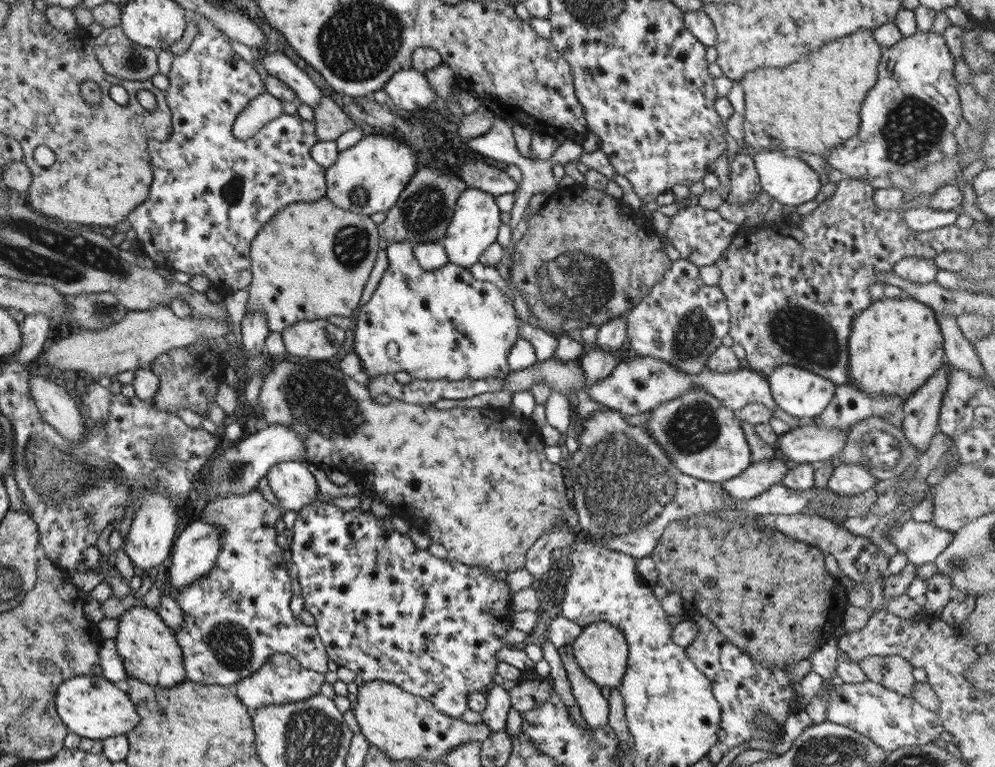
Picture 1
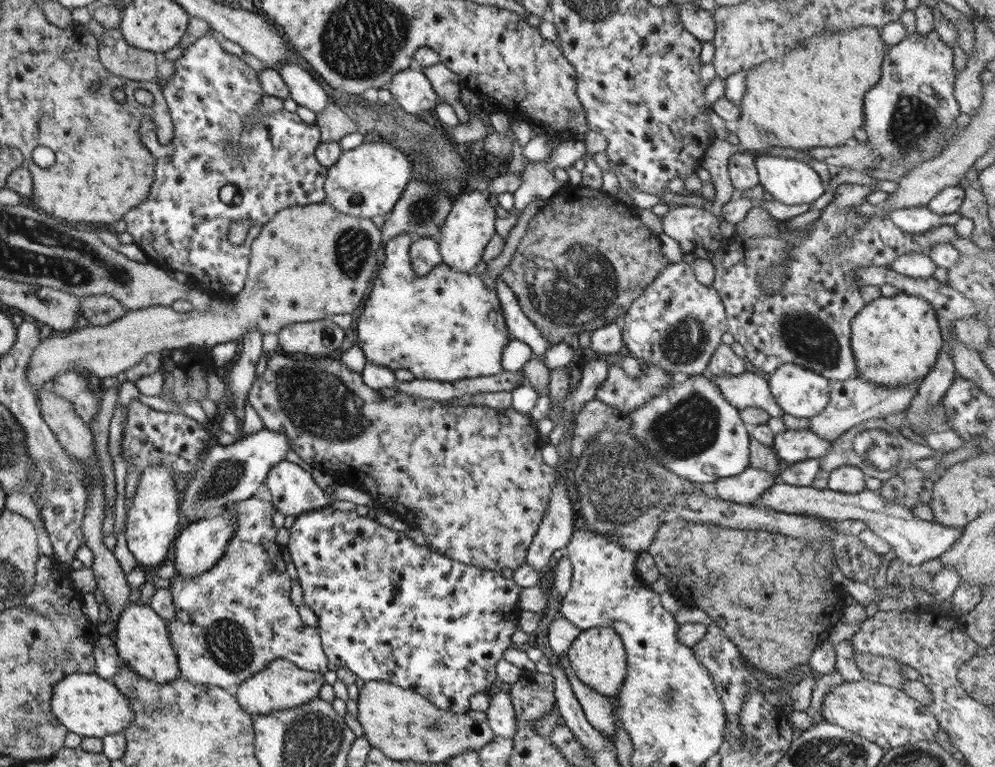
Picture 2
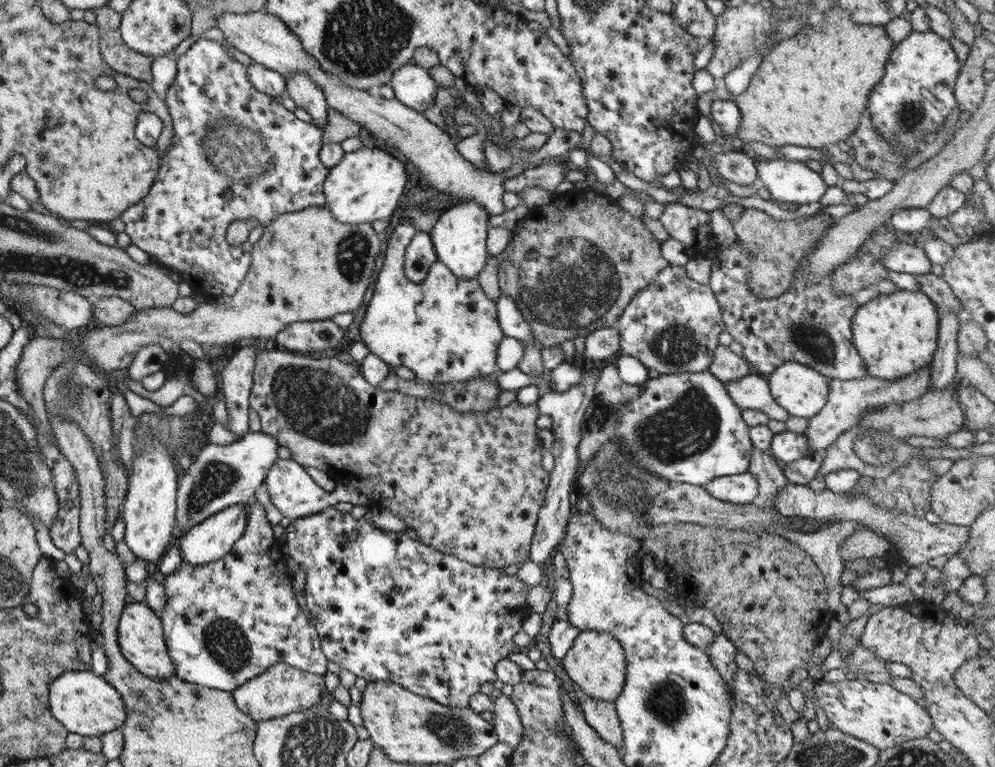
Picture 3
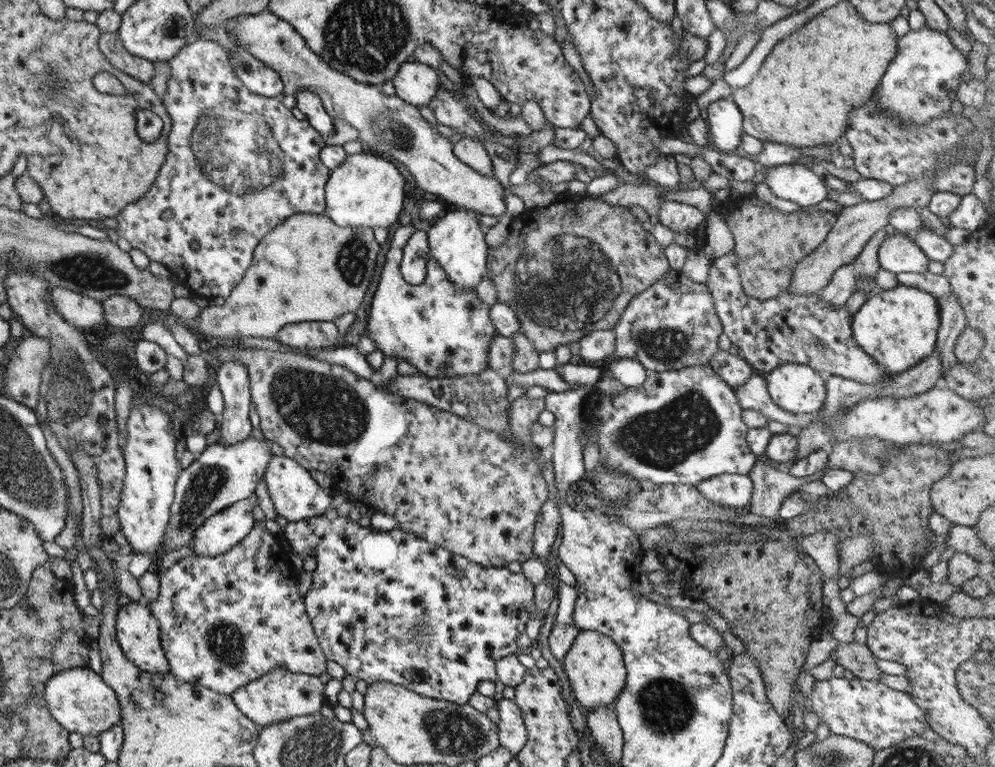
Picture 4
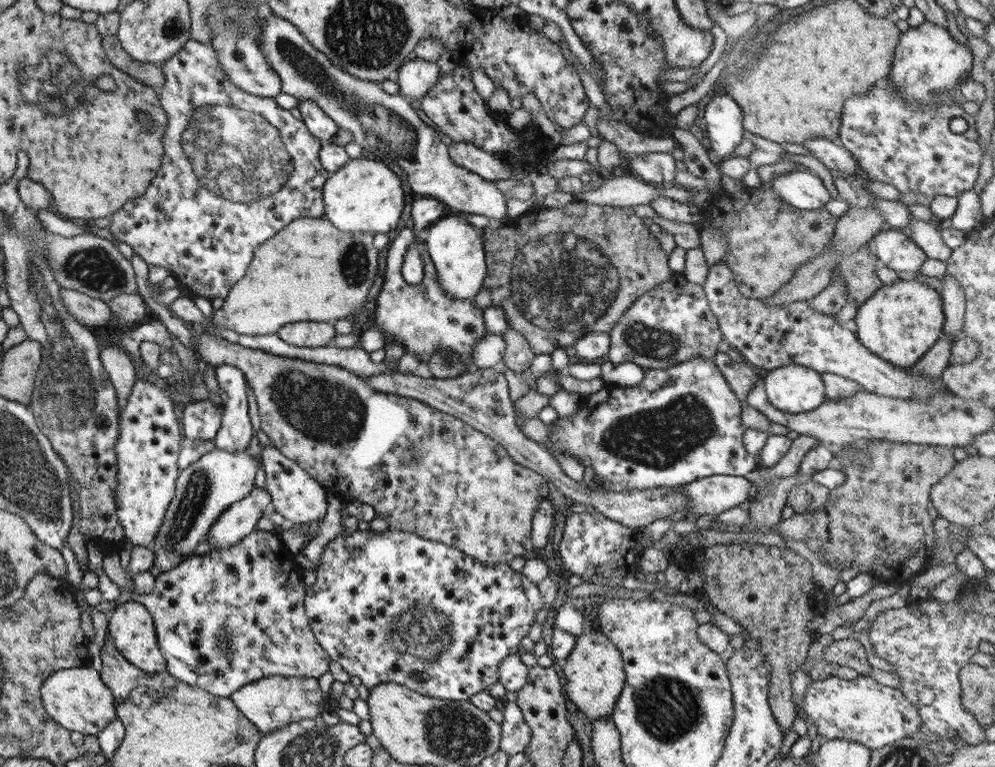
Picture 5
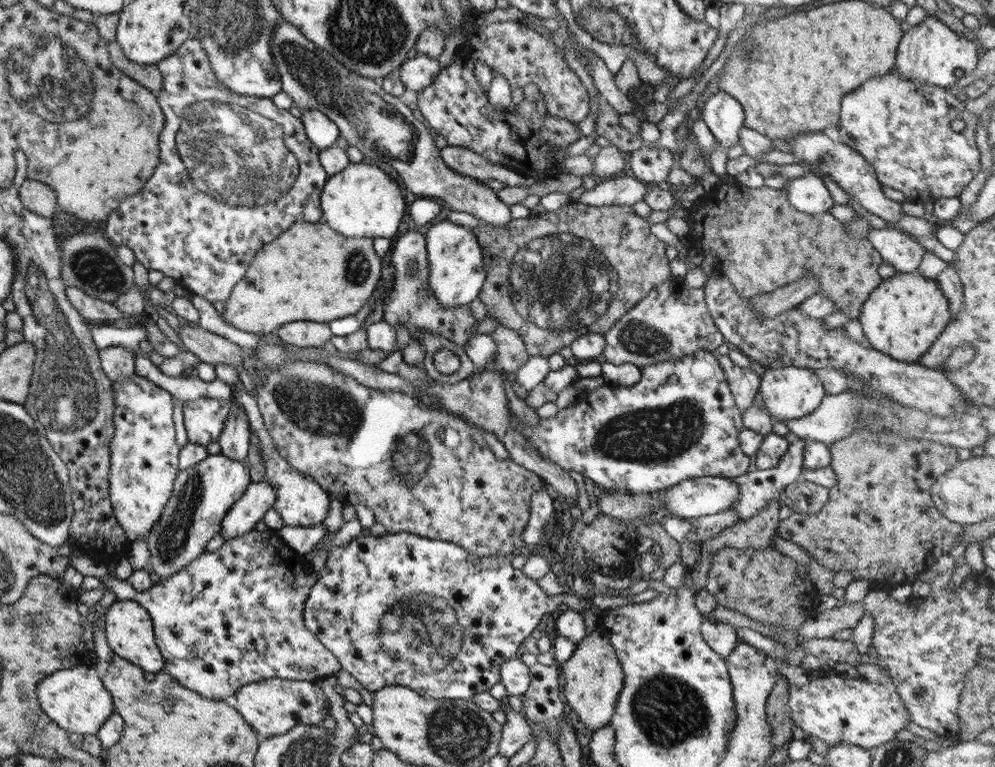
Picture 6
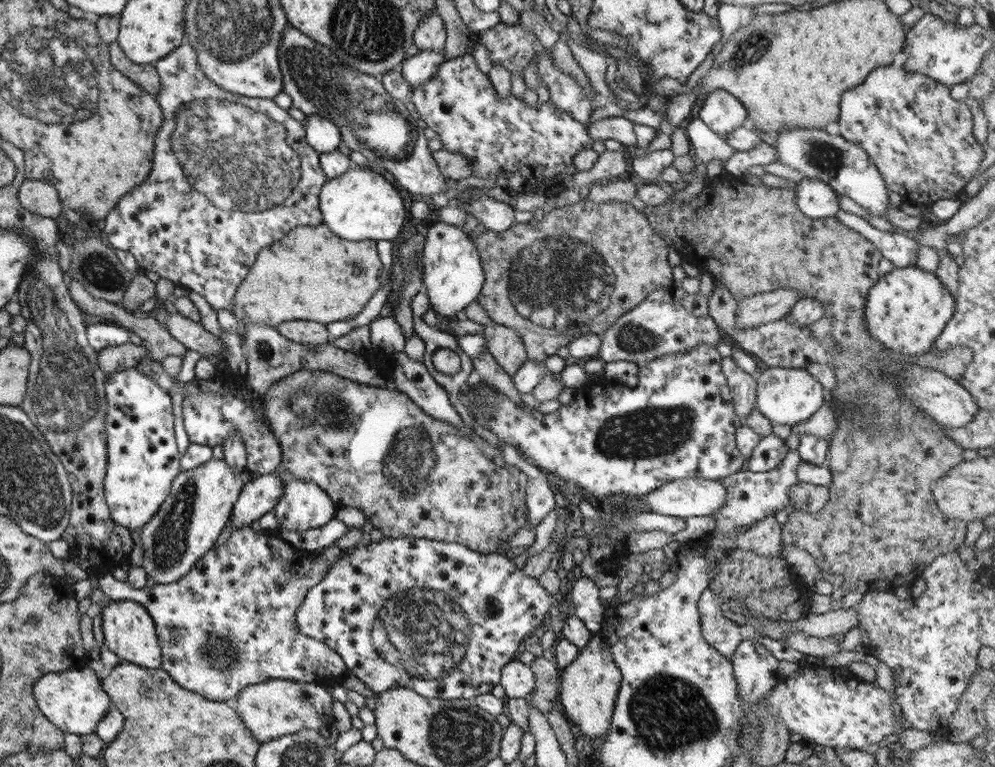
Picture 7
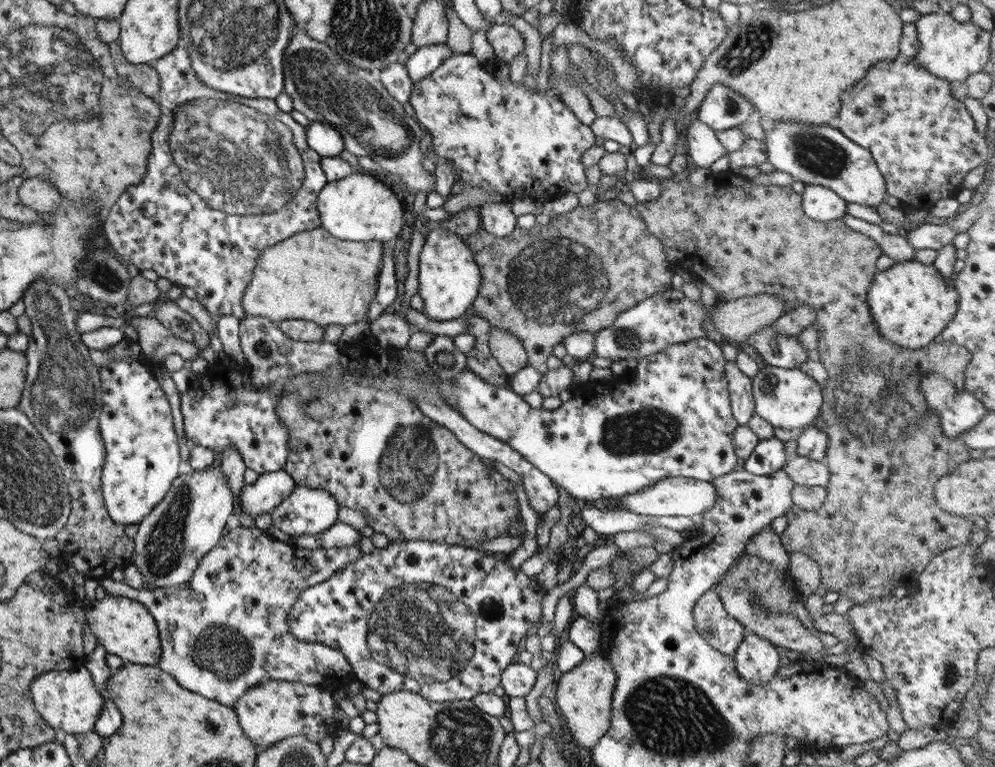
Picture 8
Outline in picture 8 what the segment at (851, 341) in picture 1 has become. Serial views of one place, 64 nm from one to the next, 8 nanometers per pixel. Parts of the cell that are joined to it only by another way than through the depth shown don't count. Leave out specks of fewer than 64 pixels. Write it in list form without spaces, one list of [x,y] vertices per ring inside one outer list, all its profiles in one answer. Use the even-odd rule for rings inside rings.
[[[912,260],[876,271],[866,292],[866,303],[878,333],[893,344],[918,350],[936,340],[953,318],[957,291],[932,265]]]

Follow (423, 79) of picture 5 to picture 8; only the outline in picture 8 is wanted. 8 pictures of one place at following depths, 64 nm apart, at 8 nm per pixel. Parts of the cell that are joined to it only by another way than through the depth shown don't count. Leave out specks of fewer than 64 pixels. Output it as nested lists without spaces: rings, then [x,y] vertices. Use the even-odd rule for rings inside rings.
[[[445,44],[420,47],[405,57],[404,67],[412,82],[429,76],[445,59],[453,55]]]

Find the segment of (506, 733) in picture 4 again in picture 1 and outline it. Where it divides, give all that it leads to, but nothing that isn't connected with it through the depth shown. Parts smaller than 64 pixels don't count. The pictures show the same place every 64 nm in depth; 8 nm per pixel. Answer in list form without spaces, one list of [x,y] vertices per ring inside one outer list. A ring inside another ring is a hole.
[[[491,684],[485,691],[486,705],[480,712],[482,723],[490,732],[505,731],[505,718],[510,706],[508,692],[501,685]]]

